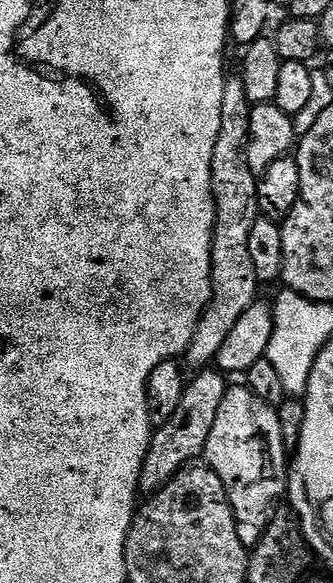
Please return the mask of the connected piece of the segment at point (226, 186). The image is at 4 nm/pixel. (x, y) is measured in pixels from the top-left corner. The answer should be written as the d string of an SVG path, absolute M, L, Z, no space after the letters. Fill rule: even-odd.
M229 77L222 96L222 128L218 132L218 144L214 144L212 161L212 195L216 201L216 227L212 237L212 299L204 312L196 339L188 346L186 362L189 367L204 368L215 363L226 336L230 336L246 308L257 301L258 283L254 263L250 261L250 228L261 217L258 204L258 175L250 172L248 163L248 137L250 136L250 112L252 106L239 77Z

